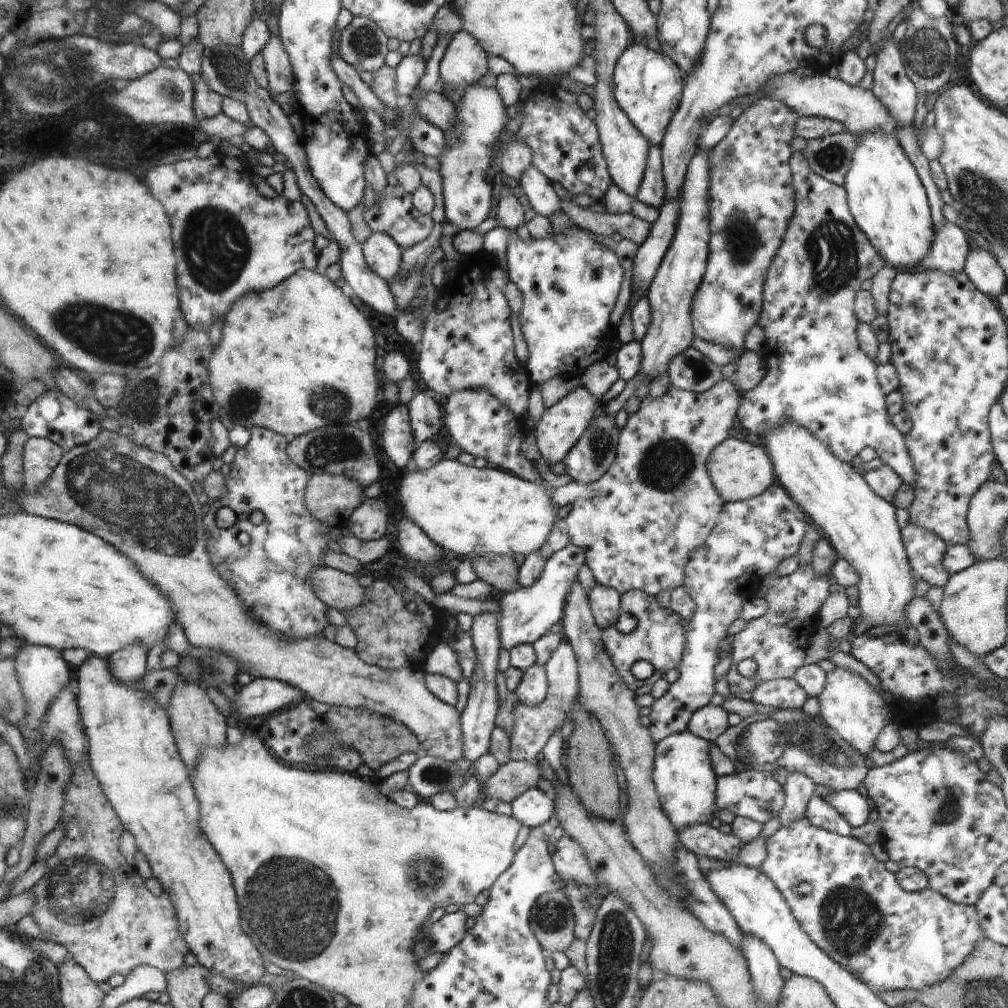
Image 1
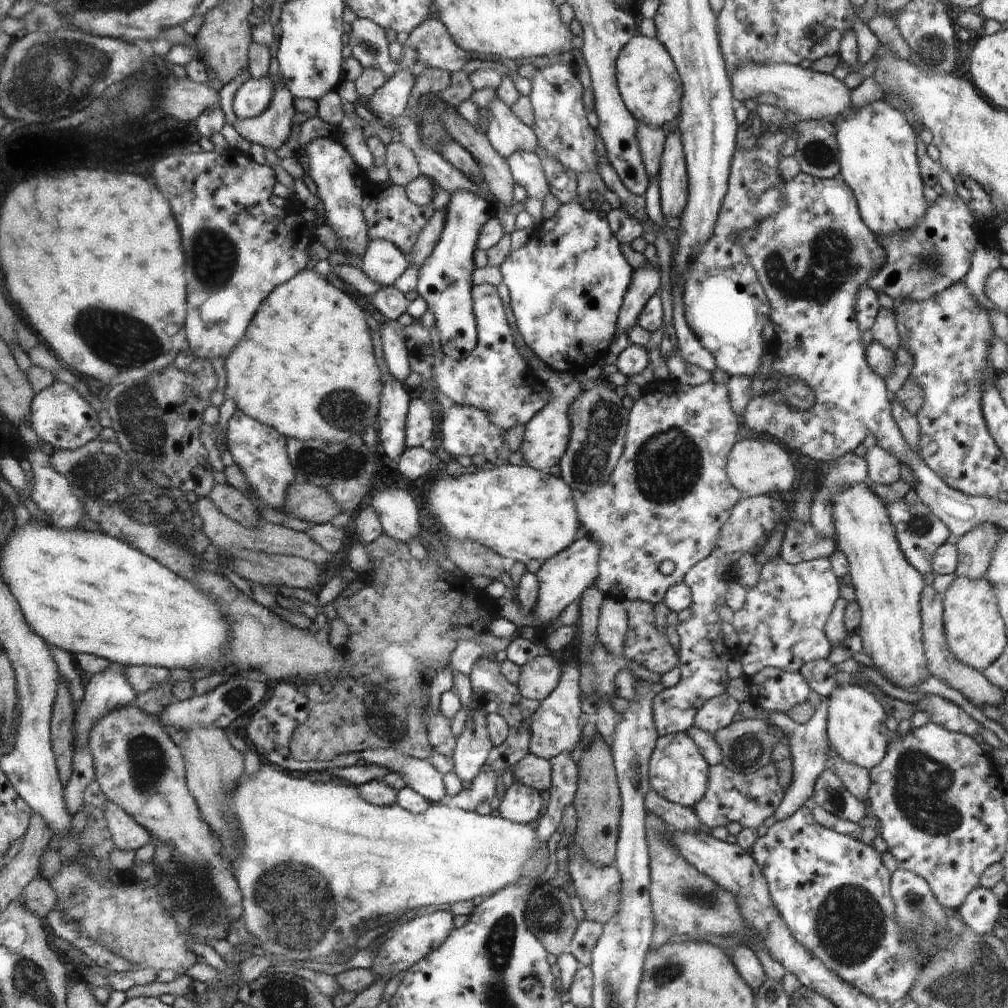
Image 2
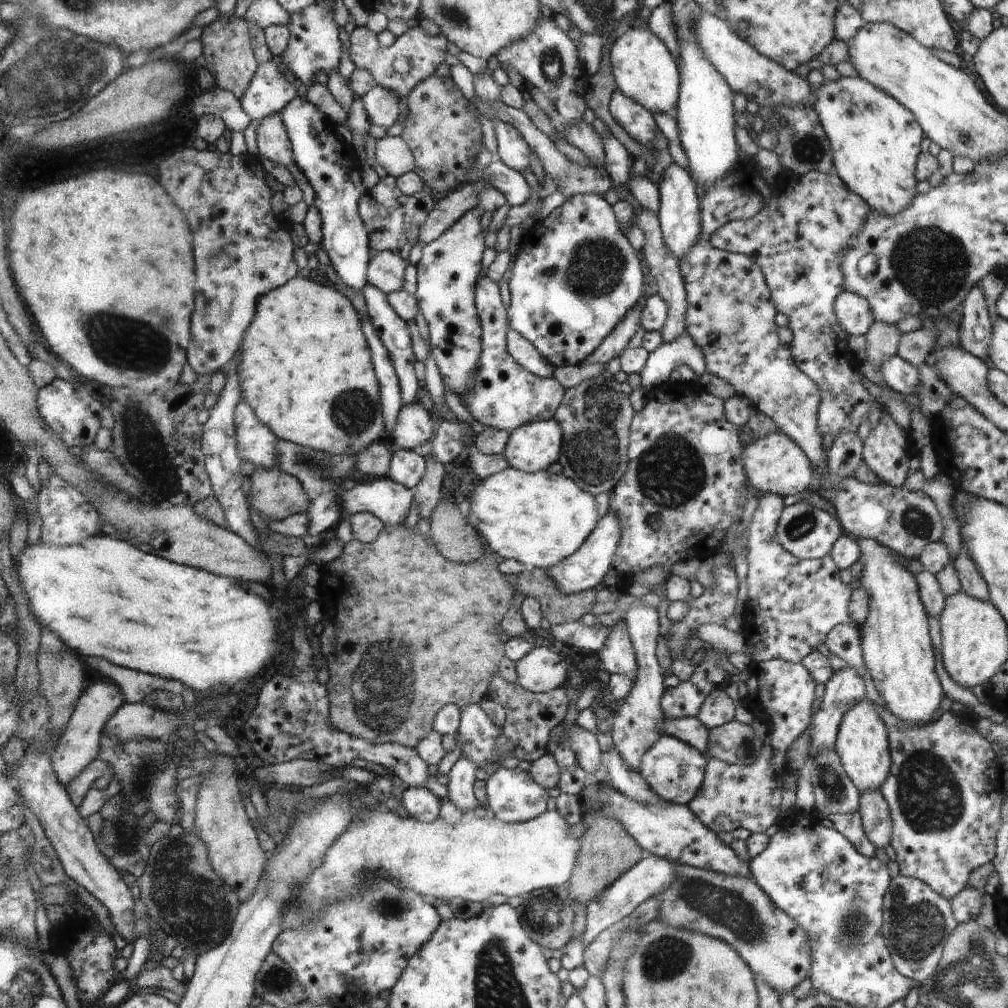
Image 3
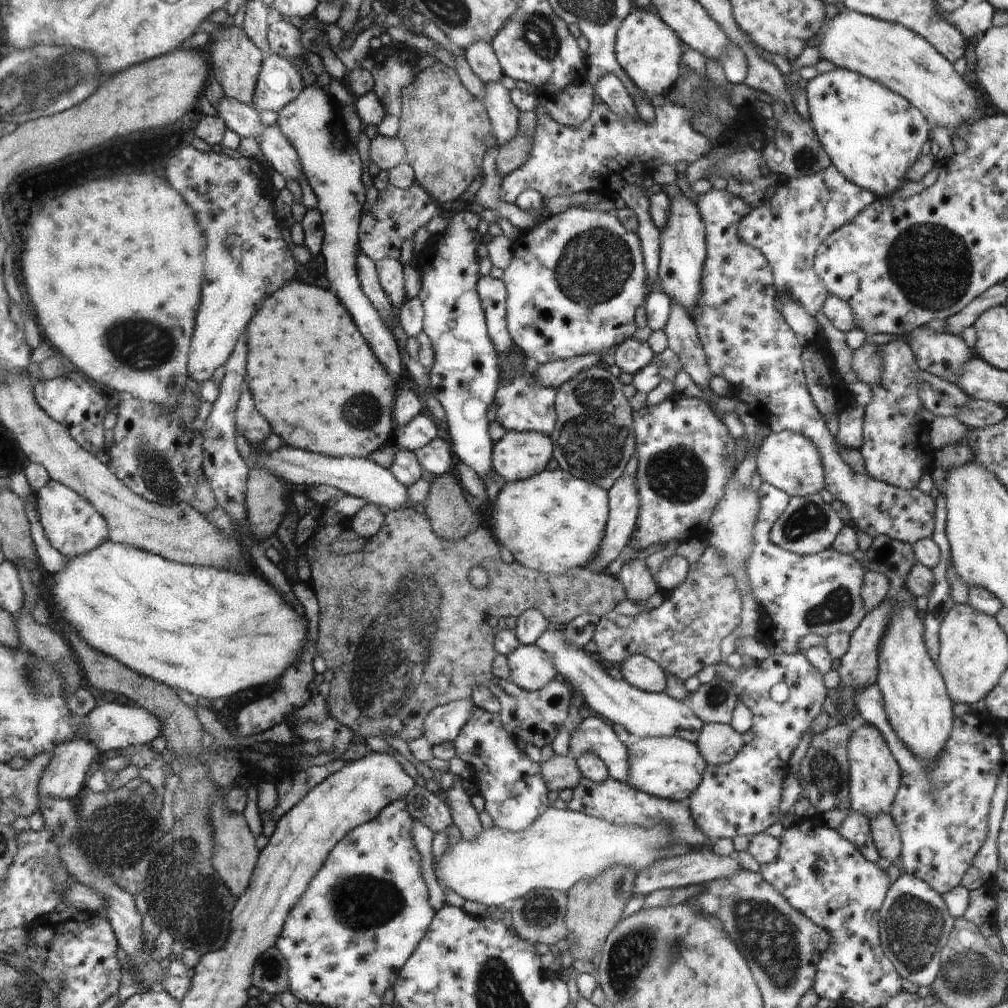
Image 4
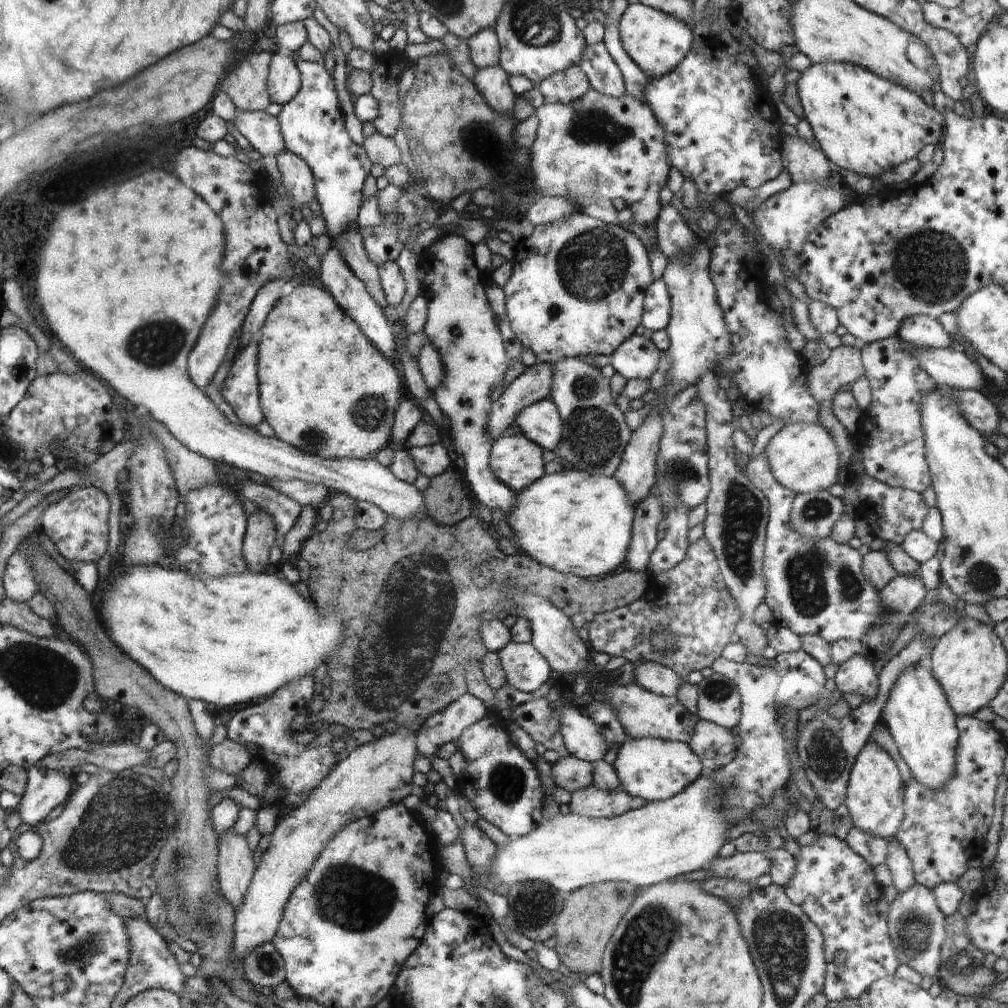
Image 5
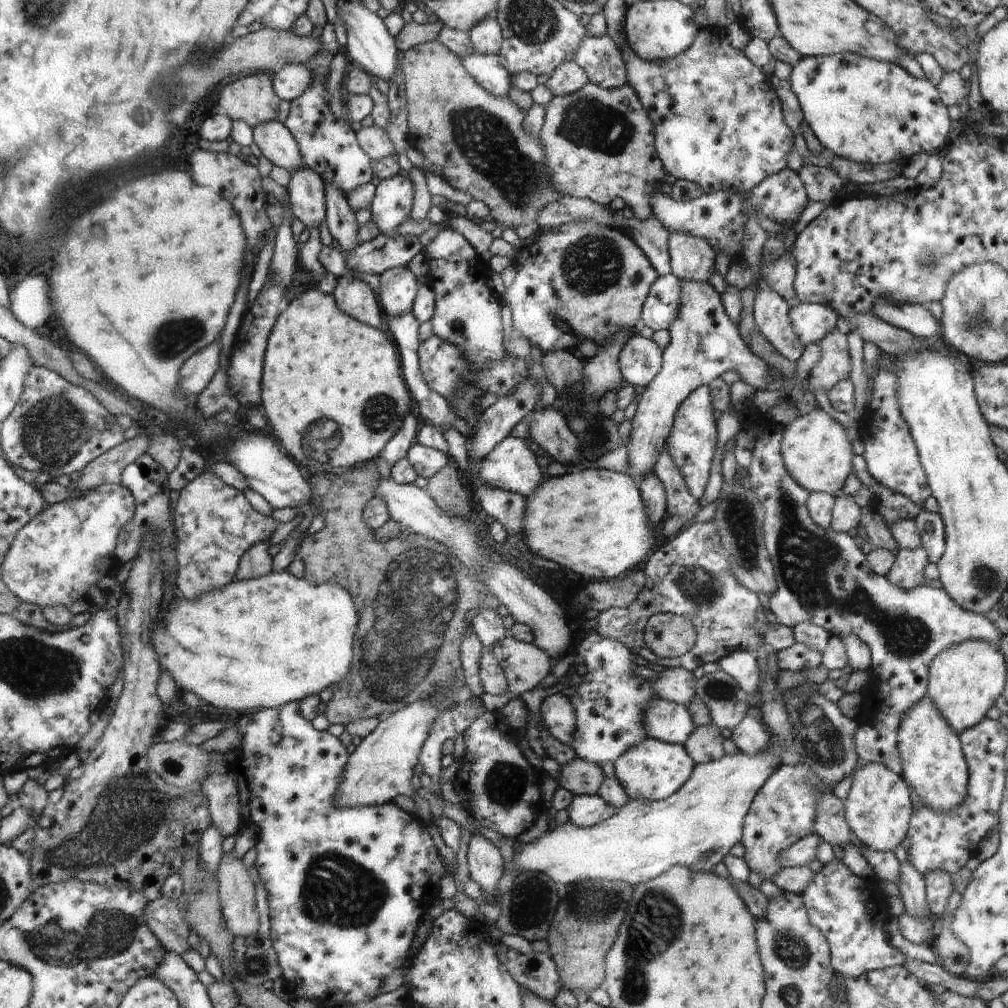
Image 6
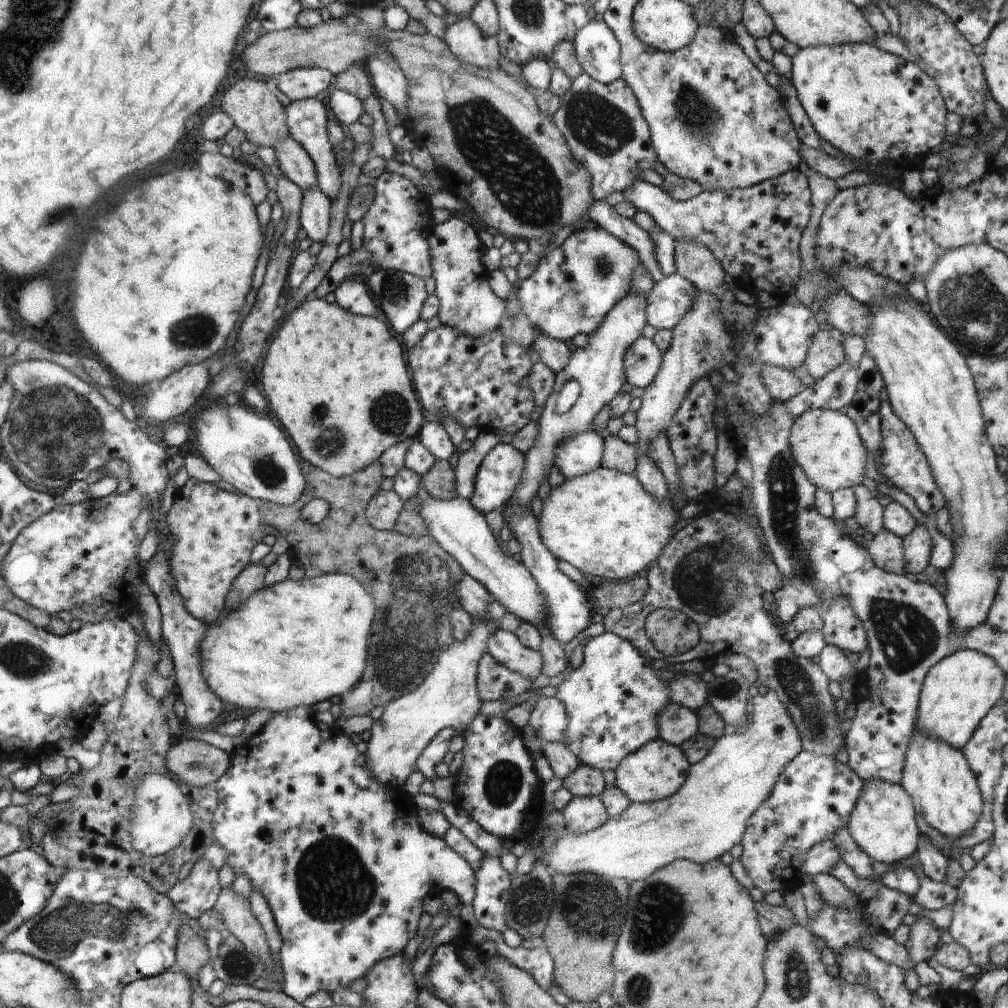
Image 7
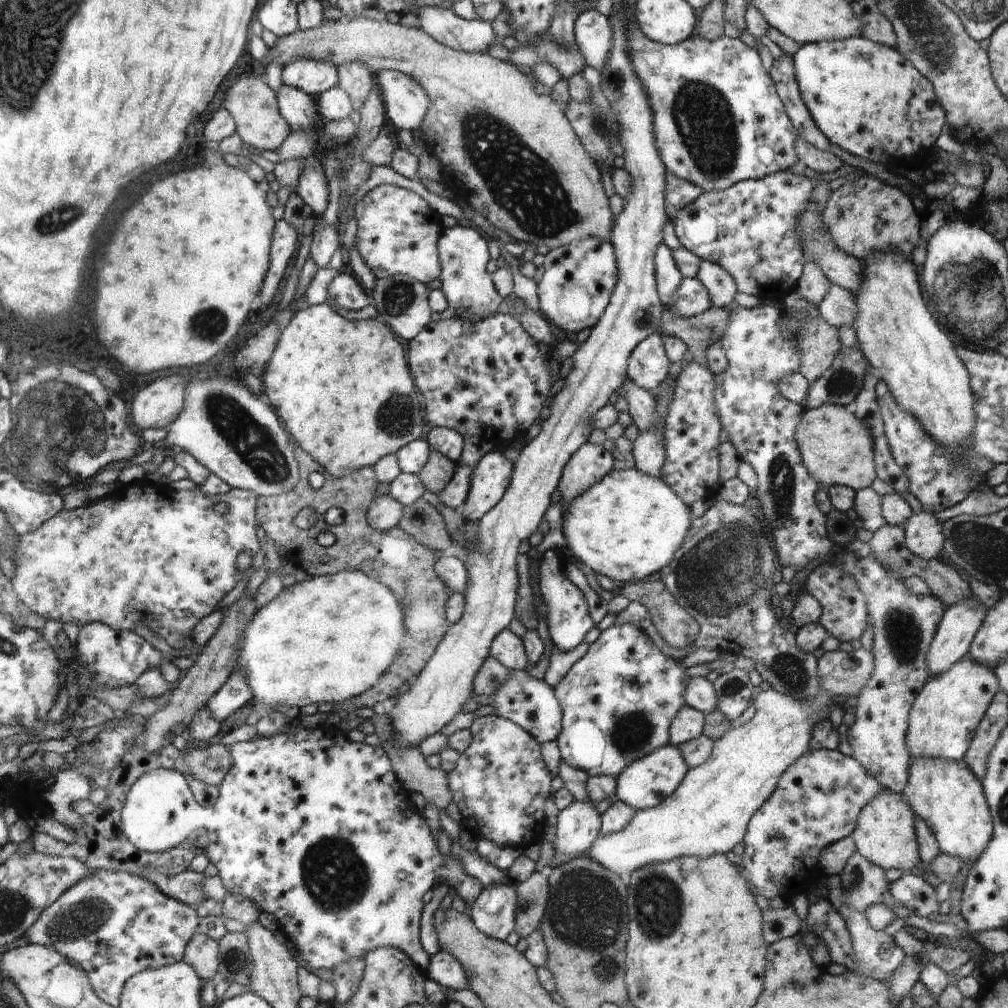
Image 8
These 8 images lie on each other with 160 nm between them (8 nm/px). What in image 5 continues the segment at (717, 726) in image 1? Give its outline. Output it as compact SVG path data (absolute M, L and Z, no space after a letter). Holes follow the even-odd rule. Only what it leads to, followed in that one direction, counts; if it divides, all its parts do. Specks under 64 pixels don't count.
M718 673L697 684L698 718L735 730L741 717L741 698L736 685Z

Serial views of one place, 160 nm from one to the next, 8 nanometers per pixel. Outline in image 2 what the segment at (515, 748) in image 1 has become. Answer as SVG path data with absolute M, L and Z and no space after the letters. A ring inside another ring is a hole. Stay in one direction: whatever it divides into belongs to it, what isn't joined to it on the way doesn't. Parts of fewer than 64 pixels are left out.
M566 662L562 665L562 674L560 674L560 682L558 686L552 690L551 694L542 701L542 704L536 708L534 716L532 716L532 724L530 724L530 753L535 756L553 760L564 752L572 752L578 744L580 738L580 692L581 686L578 686L578 678L580 678L580 670L574 662Z

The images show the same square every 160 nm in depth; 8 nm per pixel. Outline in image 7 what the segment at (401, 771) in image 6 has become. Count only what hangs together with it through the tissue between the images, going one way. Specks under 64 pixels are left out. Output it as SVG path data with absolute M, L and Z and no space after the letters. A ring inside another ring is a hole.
M473 619L473 626L462 643L454 641L441 652L432 674L412 692L383 705L384 711L370 727L366 756L376 780L383 785L402 787L412 774L416 760L425 748L446 727L463 732L473 723L483 700L477 689L477 667L486 653L490 626Z

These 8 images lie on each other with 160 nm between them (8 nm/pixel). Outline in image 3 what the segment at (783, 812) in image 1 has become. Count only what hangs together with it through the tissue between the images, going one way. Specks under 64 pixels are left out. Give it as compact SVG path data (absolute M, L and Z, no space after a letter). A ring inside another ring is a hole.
M845 666L842 670L838 670L832 679L827 683L826 691L820 704L820 710L814 714L812 722L810 722L810 756L816 756L818 752L835 748L836 738L838 738L838 728L840 722L844 718L844 714L848 712L854 704L860 700L866 700L866 682L867 677L864 666L857 668L856 666Z

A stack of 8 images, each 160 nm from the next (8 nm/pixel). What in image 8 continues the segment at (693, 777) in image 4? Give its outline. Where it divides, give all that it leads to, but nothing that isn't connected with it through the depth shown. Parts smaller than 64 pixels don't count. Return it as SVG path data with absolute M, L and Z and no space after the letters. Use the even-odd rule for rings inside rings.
M669 742L660 750L630 763L628 768L616 777L616 799L629 804L635 810L657 807L677 790L688 772L689 765L684 754Z

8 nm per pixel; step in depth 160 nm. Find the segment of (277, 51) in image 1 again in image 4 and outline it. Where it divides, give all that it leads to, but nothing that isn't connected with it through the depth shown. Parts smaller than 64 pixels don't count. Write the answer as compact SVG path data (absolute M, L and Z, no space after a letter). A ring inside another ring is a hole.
M277 124L266 126L257 141L262 154L286 180L298 182L302 178L304 174L300 157Z

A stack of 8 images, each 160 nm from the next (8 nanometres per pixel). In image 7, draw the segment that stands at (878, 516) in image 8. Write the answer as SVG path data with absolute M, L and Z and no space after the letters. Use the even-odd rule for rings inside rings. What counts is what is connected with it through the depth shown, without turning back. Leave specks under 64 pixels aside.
M865 485L854 487L853 491L857 502L855 518L860 532L878 534L883 529L884 507Z

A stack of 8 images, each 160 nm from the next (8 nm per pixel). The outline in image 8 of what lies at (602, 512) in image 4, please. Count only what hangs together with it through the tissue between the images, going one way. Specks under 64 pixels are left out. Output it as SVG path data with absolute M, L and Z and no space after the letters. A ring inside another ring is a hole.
M636 468L614 469L610 476L605 476L585 494L569 502L563 511L562 534L566 538L566 548L576 560L623 585L656 578L684 542L691 520L685 501L661 478L651 477Z

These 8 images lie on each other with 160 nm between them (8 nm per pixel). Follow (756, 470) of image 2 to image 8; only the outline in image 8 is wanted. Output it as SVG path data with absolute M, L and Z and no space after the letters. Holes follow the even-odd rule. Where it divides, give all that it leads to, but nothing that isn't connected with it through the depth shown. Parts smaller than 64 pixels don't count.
M826 403L821 407L805 408L796 437L805 467L821 486L842 485L857 491L874 482L873 438L860 419L842 405Z

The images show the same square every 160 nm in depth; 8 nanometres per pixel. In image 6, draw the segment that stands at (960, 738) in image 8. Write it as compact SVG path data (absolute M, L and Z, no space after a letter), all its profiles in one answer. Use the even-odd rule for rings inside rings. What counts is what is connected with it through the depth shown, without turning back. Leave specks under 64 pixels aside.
M968 639L942 651L929 667L928 695L937 705L938 710L949 721L953 729L960 734L966 729L976 727L986 717L986 712L995 706L996 699L1002 694L1007 679L1004 655L996 645L984 639Z

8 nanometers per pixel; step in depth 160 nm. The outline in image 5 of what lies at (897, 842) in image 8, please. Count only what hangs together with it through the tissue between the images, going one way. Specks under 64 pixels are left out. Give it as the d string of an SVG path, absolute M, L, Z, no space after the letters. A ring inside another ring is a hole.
M869 739L856 757L847 781L845 804L853 826L886 840L896 836L904 816L904 780L888 752L873 739Z

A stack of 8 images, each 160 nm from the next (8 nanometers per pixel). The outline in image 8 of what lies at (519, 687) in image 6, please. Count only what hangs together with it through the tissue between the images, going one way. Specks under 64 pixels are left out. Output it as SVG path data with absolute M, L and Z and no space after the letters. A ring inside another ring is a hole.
M509 628L493 640L491 655L512 672L529 666L523 640Z

